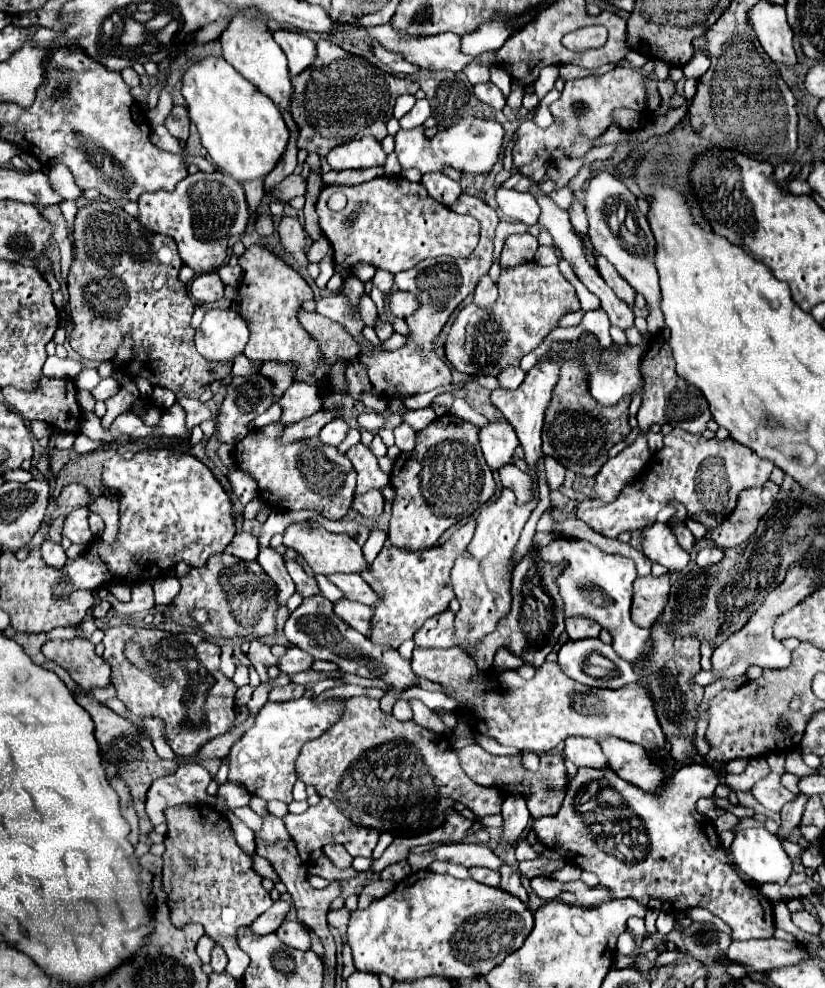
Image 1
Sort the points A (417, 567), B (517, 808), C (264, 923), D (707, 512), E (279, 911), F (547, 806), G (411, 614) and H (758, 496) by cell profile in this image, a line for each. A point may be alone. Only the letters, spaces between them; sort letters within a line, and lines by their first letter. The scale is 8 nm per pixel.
A G
B
C E
D
F
H

